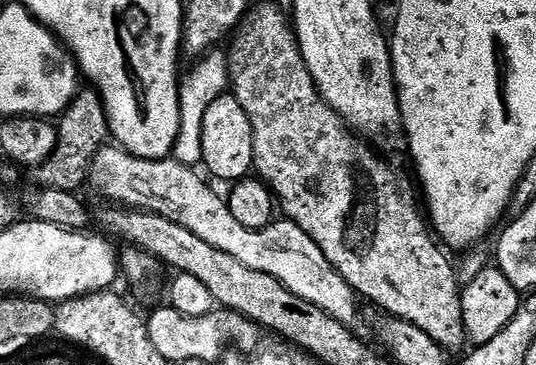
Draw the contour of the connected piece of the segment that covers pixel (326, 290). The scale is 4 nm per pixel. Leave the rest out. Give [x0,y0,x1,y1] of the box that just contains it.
[91,144,358,327]

